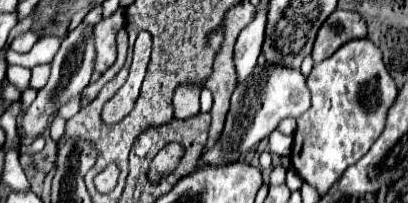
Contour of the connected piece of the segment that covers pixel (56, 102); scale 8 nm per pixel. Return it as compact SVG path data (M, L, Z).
M81 22L67 38L63 40L59 52L55 54L51 62L51 78L49 82L37 92L35 102L29 106L25 118L23 118L23 134L37 138L45 126L49 124L49 118L59 110L61 104L65 104L69 98L77 96L91 80L93 74L93 54L95 54L95 42L93 42L93 24Z

